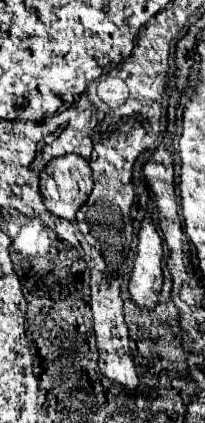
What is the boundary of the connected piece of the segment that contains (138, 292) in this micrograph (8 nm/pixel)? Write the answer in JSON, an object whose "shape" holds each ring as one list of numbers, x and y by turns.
{"shape":[[151,212,141,220,139,244,129,280,129,294,137,308,153,310,163,284,163,240,155,228]]}

